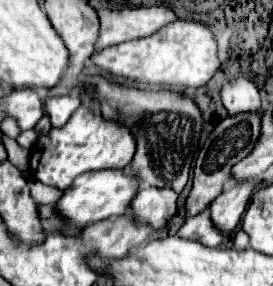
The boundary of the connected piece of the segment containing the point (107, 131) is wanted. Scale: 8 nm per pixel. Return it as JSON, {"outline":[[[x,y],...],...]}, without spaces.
{"outline":[[[80,105],[64,127],[52,127],[48,133],[40,135],[30,155],[32,175],[44,183],[58,189],[68,189],[72,181],[94,169],[124,169],[130,165],[136,153],[136,139],[116,121],[102,119],[100,113],[92,113],[86,105]]]}

